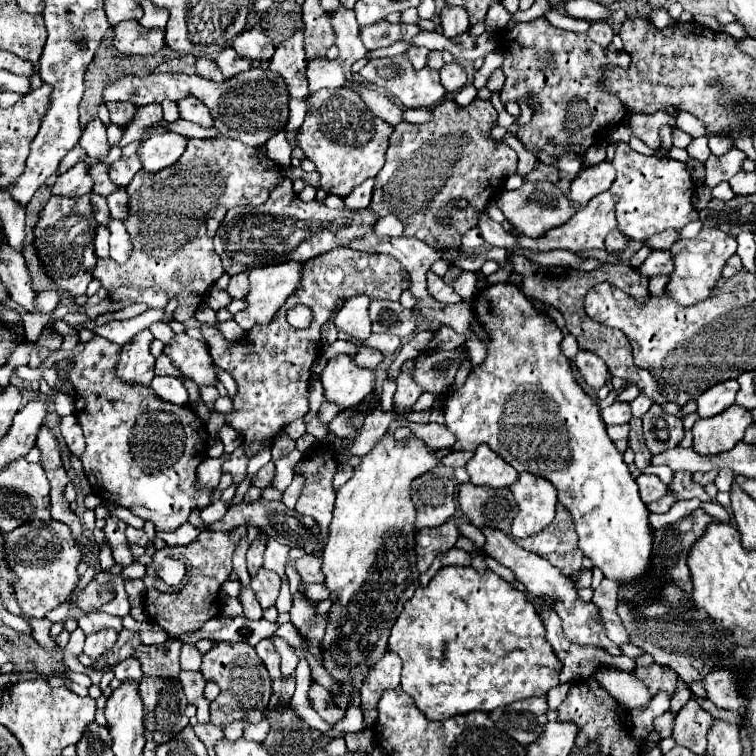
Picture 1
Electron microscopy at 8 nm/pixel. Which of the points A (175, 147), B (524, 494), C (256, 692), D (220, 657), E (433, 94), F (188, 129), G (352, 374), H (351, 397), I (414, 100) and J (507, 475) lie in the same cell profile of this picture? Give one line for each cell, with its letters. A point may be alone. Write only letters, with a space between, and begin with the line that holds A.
A
B
C D
E I
F
G H
J

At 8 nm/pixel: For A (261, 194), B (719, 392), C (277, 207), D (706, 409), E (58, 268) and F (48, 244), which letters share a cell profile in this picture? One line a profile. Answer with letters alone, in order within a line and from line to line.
A
B D
C
E F

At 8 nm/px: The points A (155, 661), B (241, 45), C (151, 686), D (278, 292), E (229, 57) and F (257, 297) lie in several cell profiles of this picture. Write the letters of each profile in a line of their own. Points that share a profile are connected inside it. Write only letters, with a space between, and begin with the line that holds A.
A
B
C
D F
E

